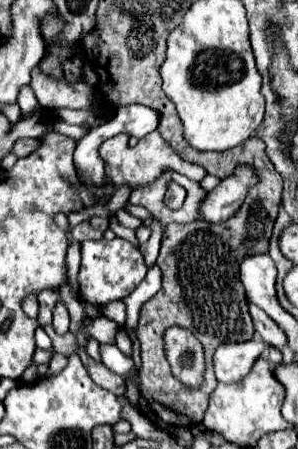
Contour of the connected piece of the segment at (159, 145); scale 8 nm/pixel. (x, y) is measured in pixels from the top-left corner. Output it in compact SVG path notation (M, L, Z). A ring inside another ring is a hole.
M152 131L152 133L148 133L146 137L142 137L136 147L130 147L130 145L128 145L130 136L127 133L121 134L124 135L118 135L118 137L114 137L114 139L104 141L104 143L100 145L100 149L98 149L98 151L100 151L100 157L102 157L102 161L104 161L104 171L106 171L106 175L104 175L104 187L110 183L110 185L114 185L114 189L118 189L118 187L122 187L122 185L126 183L130 189L138 189L138 187L142 187L142 185L154 183L154 181L156 181L164 171L168 171L168 169L172 169L172 171L176 171L176 173L180 173L180 175L184 175L184 177L188 177L188 179L192 179L192 181L200 181L200 179L206 175L206 171L204 171L202 167L182 161L182 159L168 147L168 143L158 135L158 131Z

